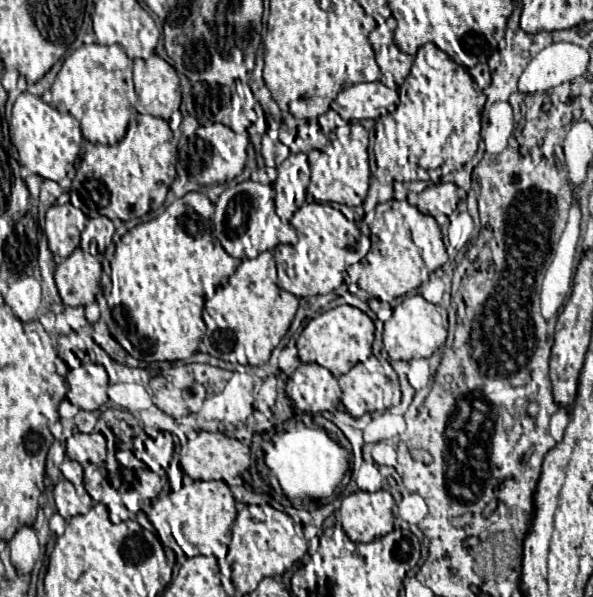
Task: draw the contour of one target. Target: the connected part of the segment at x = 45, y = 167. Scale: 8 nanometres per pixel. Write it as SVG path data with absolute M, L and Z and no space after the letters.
M22 92L14 102L10 119L10 138L20 154L22 166L26 166L32 174L56 182L68 176L67 168L75 168L74 164L84 140L80 132L80 122L76 118L58 112L40 96L34 96L30 92Z

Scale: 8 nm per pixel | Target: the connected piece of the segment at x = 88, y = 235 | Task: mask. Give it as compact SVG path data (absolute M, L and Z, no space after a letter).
M106 216L89 219L81 233L80 247L93 256L103 254L112 243L114 233L115 226Z

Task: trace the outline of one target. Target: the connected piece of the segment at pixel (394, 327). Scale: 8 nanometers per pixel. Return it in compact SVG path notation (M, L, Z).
M420 294L404 298L396 308L388 322L384 322L382 334L384 350L392 360L412 360L412 358L428 358L438 352L446 342L448 316L442 306L426 302Z

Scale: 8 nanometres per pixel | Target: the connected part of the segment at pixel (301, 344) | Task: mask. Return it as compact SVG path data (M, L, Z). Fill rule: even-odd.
M344 304L310 320L304 332L300 334L300 338L296 340L296 346L298 346L298 356L302 362L316 362L328 368L338 378L346 374L358 362L364 362L372 354L374 336L374 322L362 310Z

